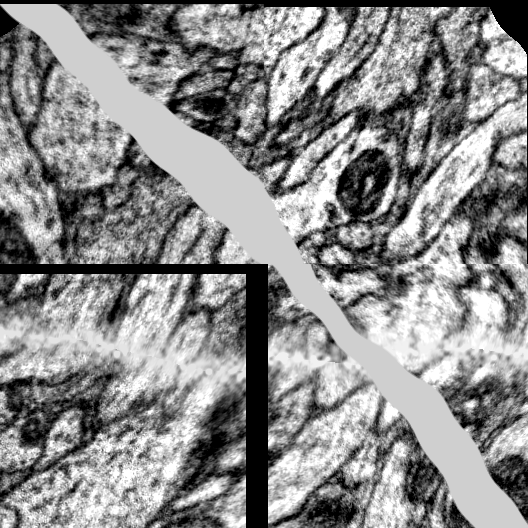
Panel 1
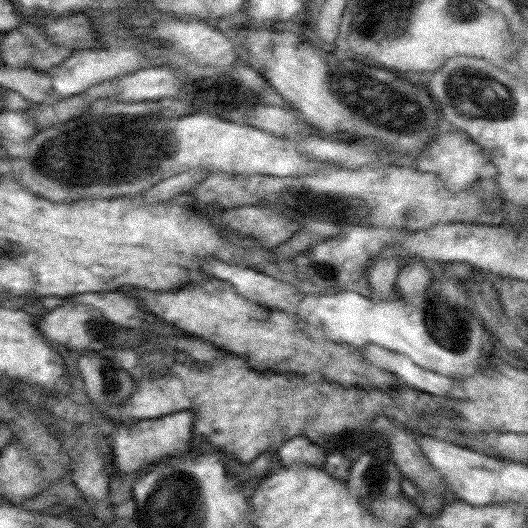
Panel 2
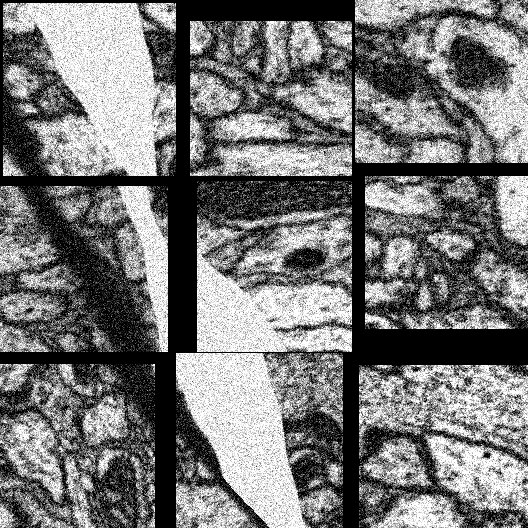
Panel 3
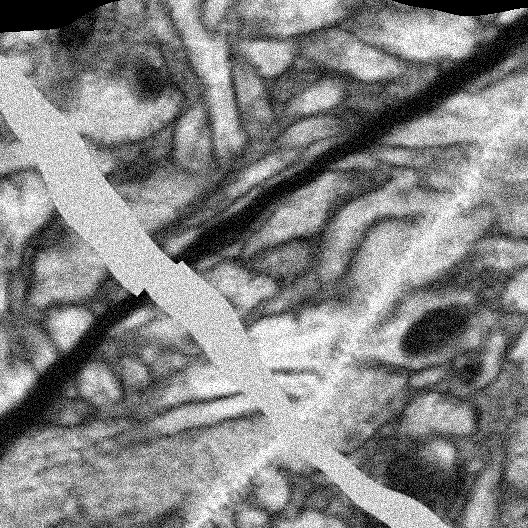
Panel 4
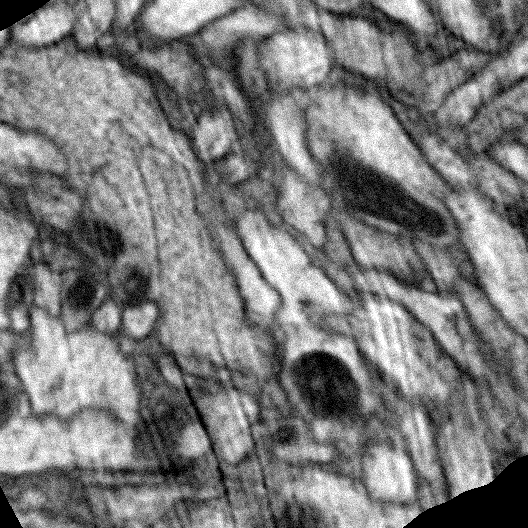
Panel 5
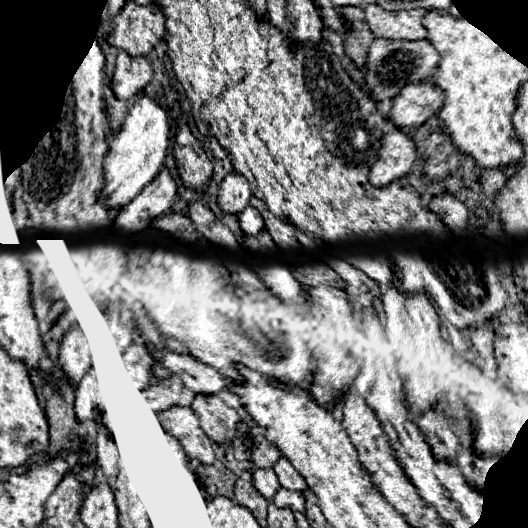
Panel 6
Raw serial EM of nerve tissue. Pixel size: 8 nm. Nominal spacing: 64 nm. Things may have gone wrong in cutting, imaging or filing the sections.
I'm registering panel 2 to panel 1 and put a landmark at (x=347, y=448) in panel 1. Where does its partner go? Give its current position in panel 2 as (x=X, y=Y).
(x=273, y=140)

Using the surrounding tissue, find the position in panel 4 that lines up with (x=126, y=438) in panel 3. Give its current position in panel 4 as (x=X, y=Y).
(x=404, y=433)

